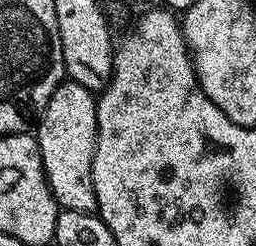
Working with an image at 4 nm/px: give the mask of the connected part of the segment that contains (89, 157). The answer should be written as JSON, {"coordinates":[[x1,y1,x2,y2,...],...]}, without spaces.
{"coordinates":[[72,81,62,82,35,127,45,176,61,211,94,214,97,209,93,162,97,145,97,99,94,92]]}

